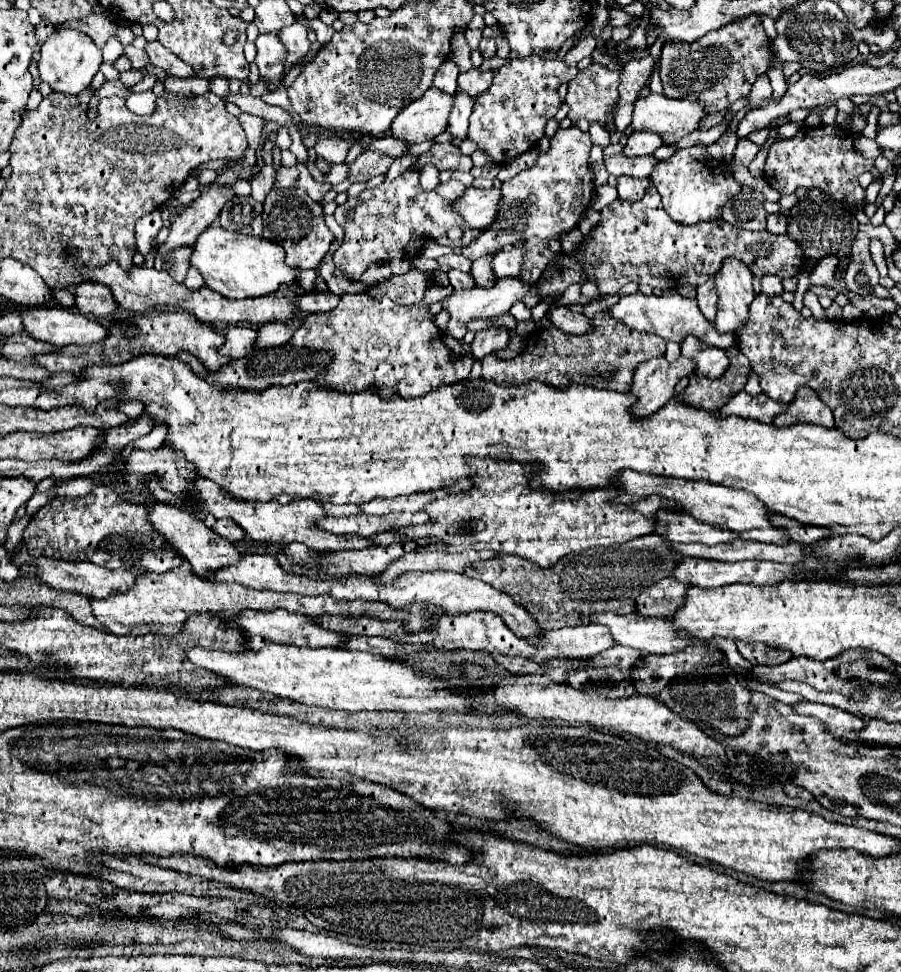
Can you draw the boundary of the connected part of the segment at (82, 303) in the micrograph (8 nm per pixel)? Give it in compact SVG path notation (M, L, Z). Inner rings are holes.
M94 282L78 284L74 298L76 298L76 310L84 316L104 318L118 308L112 298L112 292L106 286Z

